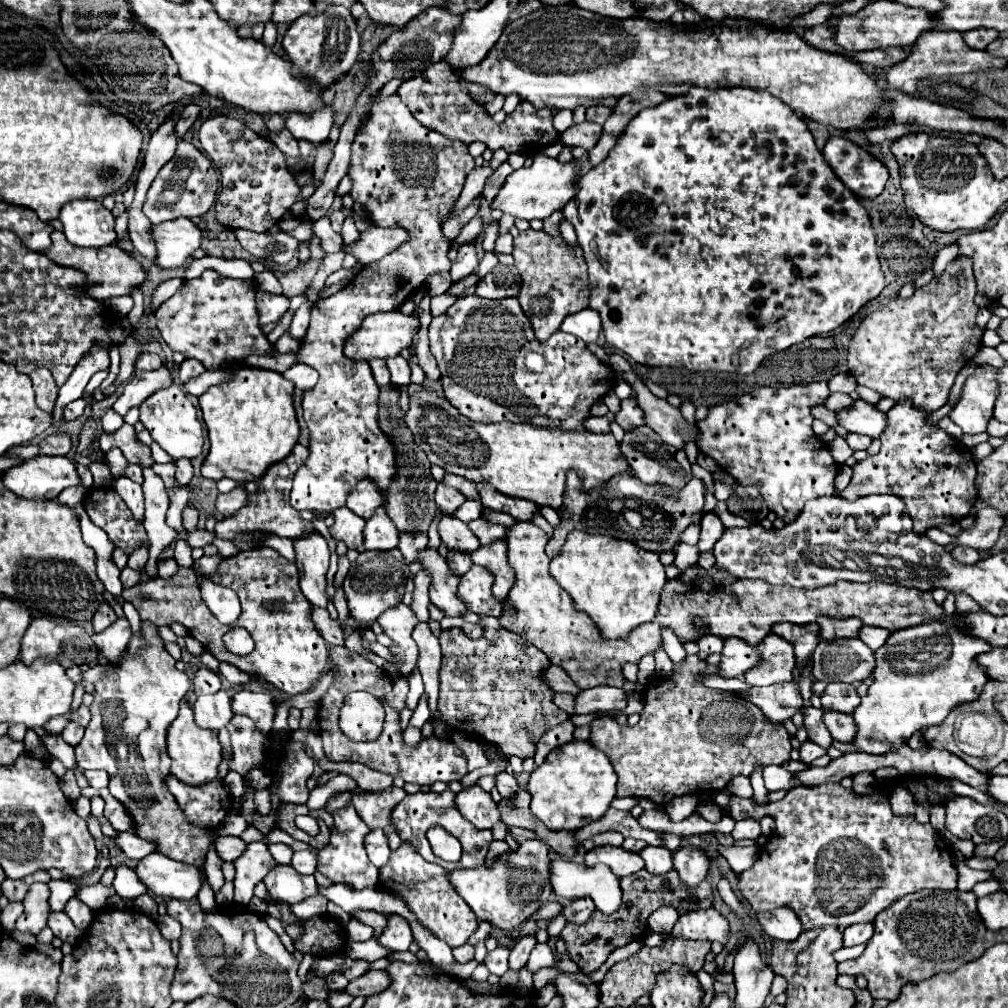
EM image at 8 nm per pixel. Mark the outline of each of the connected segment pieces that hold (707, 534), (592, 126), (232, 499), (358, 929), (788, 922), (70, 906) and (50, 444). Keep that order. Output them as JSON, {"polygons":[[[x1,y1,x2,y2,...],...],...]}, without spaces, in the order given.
{"polygons":[[[708,512,700,522,700,540,698,540,700,552,712,550,714,542,722,536,722,530,724,530,724,524,720,522,720,518,714,512]],[[582,122,582,124,574,124,570,126,566,132,560,134,560,140,564,146,568,148,576,148,582,146,586,150,590,150,594,146,594,142,598,142,598,134,602,132,602,126,596,122]],[[236,486,232,492,218,496,216,508,218,508,218,512,220,512,224,518,234,516,242,506,248,504,248,496,250,496,250,494,248,494,242,486]],[[350,920,348,934,350,934,352,940,368,940,368,938,374,936,374,930,370,926,364,926,364,924,356,922,356,920]],[[788,906,776,908,774,912,762,912,758,914,758,920,762,924,762,930,776,940,794,940,802,932,802,922,798,914]],[[70,898,66,908,64,908,64,912,74,922,74,926,80,928,80,930,86,930,90,920,92,920,92,910,84,902,80,902,78,898]],[[52,434,40,442,40,452,48,456,58,456,58,454,68,454,70,450,70,438,64,434]]]}

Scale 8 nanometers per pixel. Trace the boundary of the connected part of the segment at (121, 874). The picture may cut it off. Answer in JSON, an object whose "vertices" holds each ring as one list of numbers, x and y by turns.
{"vertices":[[118,866,116,868,114,888,116,888,116,894,122,896,122,898,138,898,138,896,148,892,148,888,138,878,138,874,128,866]]}

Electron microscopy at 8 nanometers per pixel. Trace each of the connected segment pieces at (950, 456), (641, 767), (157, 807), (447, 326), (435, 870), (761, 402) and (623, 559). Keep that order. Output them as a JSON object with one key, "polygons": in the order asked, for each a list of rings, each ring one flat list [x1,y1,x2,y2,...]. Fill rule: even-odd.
{"polygons":[[[898,402,886,412,886,430,880,436,881,448,878,454,868,456,862,462,856,462,852,466,854,474,850,484,840,492,840,498,854,502,866,494,894,494,902,498,906,504,906,510,914,522,914,532,916,534,926,534,926,530,944,526,944,524,956,524,964,516,968,516,978,500,978,490,976,490,976,462,970,452,958,438,948,436,944,430,936,426,926,426,924,424,926,412,914,410,910,402]],[[694,654,694,656,686,656,682,662,674,662,674,672,672,672,670,678,666,678,666,680,654,680,652,684,646,686,644,691,644,710,642,710,640,722,638,722,636,726,626,726,626,724,622,726,622,724,618,724,614,718,606,718,606,716,592,720,592,724,590,724,590,742,610,758,610,762,612,762,616,774,618,774,618,794,616,794,618,798,624,798,624,796,650,798,654,804,664,806,664,804,668,804,672,798,684,796,684,794,720,792,720,790,726,788,726,784,728,784,736,774,746,774,746,776,750,776,754,764,764,764,764,766,768,766,768,764,782,764,782,762,790,760,790,750,792,750,792,746,790,746,790,736,788,736,786,728,784,728,784,726,778,726,778,724,774,724,774,722,768,722,768,718,766,718,754,704,750,704,748,700,744,700,742,696,706,688,702,684,702,678,706,678,706,676,718,676,718,666,716,666,716,664,708,664,706,660,698,658,696,654]],[[142,622,142,634,144,638,132,636,126,656,118,662,118,670,94,684,92,720,76,746,76,760,82,768,102,768,108,772,108,790,130,814,136,836,154,842,156,852,168,858,204,866,206,854,219,835,194,826,166,788,172,762,166,750,166,730,178,714,180,700,190,690,190,680,184,672,176,670,176,660,164,650,152,622]],[[460,296,440,318,430,324,432,354,442,372,446,398,460,410,462,416,474,422,530,422,532,426,560,426,562,430,584,430,582,420,590,416,590,406,616,384,616,372,604,366,580,340,572,334,556,332,544,344,532,334,532,326,524,316,518,298,488,300,478,296],[526,352,540,352,546,358,546,370,540,374,528,372,524,366]],[[402,842,400,848,392,852,388,864,380,868,380,884,390,888,394,896,402,898,404,904,416,914,418,924,426,928,430,934,434,934,436,938,444,940,450,948,458,948,466,944,466,940,470,938,470,934,474,934,478,926,476,914,448,882,446,870,418,856,418,852,414,850,414,846,410,846,410,842]],[[812,382,812,384,796,384,790,388,758,388,750,394,744,394,732,402,712,406,708,416,698,426,698,450,710,458,714,458,728,474,732,474,740,484,748,486,760,480,760,494,766,500,768,508,782,518,784,522,794,522,802,512,804,504,812,498,830,496,834,488,834,476,838,464,832,460,826,444,816,438,812,432,812,416,810,404,824,404,828,398,828,382]],[[584,532,568,534,562,554,550,562,550,574,572,596,574,606,580,612,586,612,594,620,594,624,600,630,602,640,628,636,636,626,654,620,662,588,668,582,664,574,664,566,656,552,646,552,630,544,628,540,618,540,612,536,600,536,600,534,584,534]]]}

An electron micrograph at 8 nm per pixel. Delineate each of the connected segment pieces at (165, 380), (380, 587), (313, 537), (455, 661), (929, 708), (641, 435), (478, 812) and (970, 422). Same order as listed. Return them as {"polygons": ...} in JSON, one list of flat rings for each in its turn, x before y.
{"polygons":[[[168,368,154,370,154,372,144,372,144,370,134,370,132,378,126,382,122,394,118,400,112,404,112,410,118,412,120,416,126,416,132,406,140,406,154,390,160,390,162,386,170,386,170,372]],[[398,548,388,550,388,552,362,552,360,560,352,562,348,576,344,580,344,586,342,586,348,600,350,616,360,624,376,622,380,614,396,606,398,602,402,602,408,576,410,576,410,568,404,562]],[[310,532,300,538,294,538,294,544,296,544,296,566,300,570,300,588,314,606,324,608,328,604,324,588,328,562,332,554,328,542,320,532]],[[482,616,480,624,486,630,486,634,480,640,466,638,460,628,442,632,440,640,442,640,444,658,440,668,438,710,442,712,442,718,450,724,450,728,462,730,474,738,482,738,492,744,498,744,506,756,532,758,538,738,546,730,570,718,564,710,552,704,552,690,546,684,542,684,538,678,540,676,538,672,542,672,550,664,550,660,538,648,530,646,522,636,502,628,496,618]],[[934,620,914,626,914,636,918,638,910,642,900,642,900,644,884,644,874,652,876,656,876,668,872,672,874,682,868,688,868,694,862,698,860,706,852,714,856,724,856,736,852,738,850,744,860,752,882,756,900,748,914,732,940,724,954,706,960,706,962,702,972,702,974,698,978,698,978,694,982,692,982,686,988,680,984,670,974,660,976,654,990,650,986,642,970,638,970,634,966,634,964,630,958,630,958,626,950,628]],[[638,426,634,430,628,430,624,434,624,440,620,442,620,450,622,450,622,456,626,458,626,462,630,464,632,472,636,474,636,478,640,478,646,484,664,482,672,488,678,488,678,486,684,486,692,478,690,462,688,462,684,450,664,444,658,438,658,434,654,434,654,430,650,430,648,426]],[[478,784,468,786,466,790,460,790,454,798,454,804,460,810,460,814,480,830,492,828,492,824,500,820,496,802]],[[982,364,972,376,968,376,958,404,952,408,948,418,962,428,966,434,986,432,986,424,994,414,994,402,1000,394,1000,382,996,380,998,370]]]}

